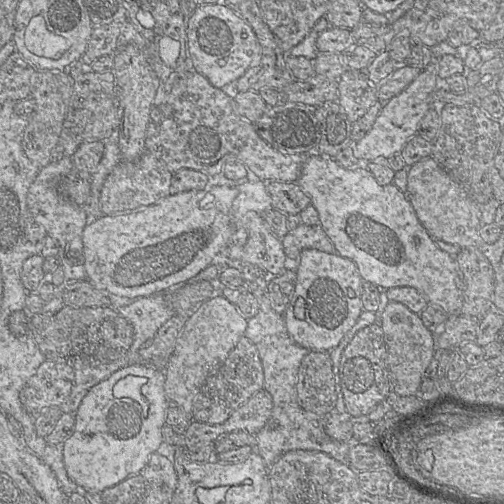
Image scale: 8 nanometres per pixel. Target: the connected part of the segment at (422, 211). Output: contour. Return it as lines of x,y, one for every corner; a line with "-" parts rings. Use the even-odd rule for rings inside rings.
427,156
408,168
406,195
418,220
434,240
458,245
461,248
479,248
482,241
481,207
432,156

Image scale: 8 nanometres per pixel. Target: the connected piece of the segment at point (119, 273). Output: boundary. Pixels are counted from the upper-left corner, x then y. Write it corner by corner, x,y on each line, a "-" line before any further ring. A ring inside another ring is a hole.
222,171
221,177
209,178
209,185
212,187
169,194
154,204
129,213
101,214
89,221
82,235
86,279
97,289
130,299
174,289
192,280
212,263
233,235
235,218
240,218
247,212
263,215
274,209
266,189
267,183
250,173
248,180
233,182
225,179

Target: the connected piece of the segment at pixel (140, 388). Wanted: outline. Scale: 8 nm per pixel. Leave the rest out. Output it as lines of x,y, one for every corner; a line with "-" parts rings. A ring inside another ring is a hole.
128,365
88,391
75,413
73,432
62,446
63,462
70,480
87,492
101,492
131,475
141,473
150,455
163,443
162,427
168,405
164,382
164,371

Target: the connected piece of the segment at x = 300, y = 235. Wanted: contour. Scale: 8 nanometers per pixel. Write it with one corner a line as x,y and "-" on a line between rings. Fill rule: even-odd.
300,224
297,228
289,230
280,240
286,256
294,260
299,259
304,249
336,252
332,241
319,224
312,226

